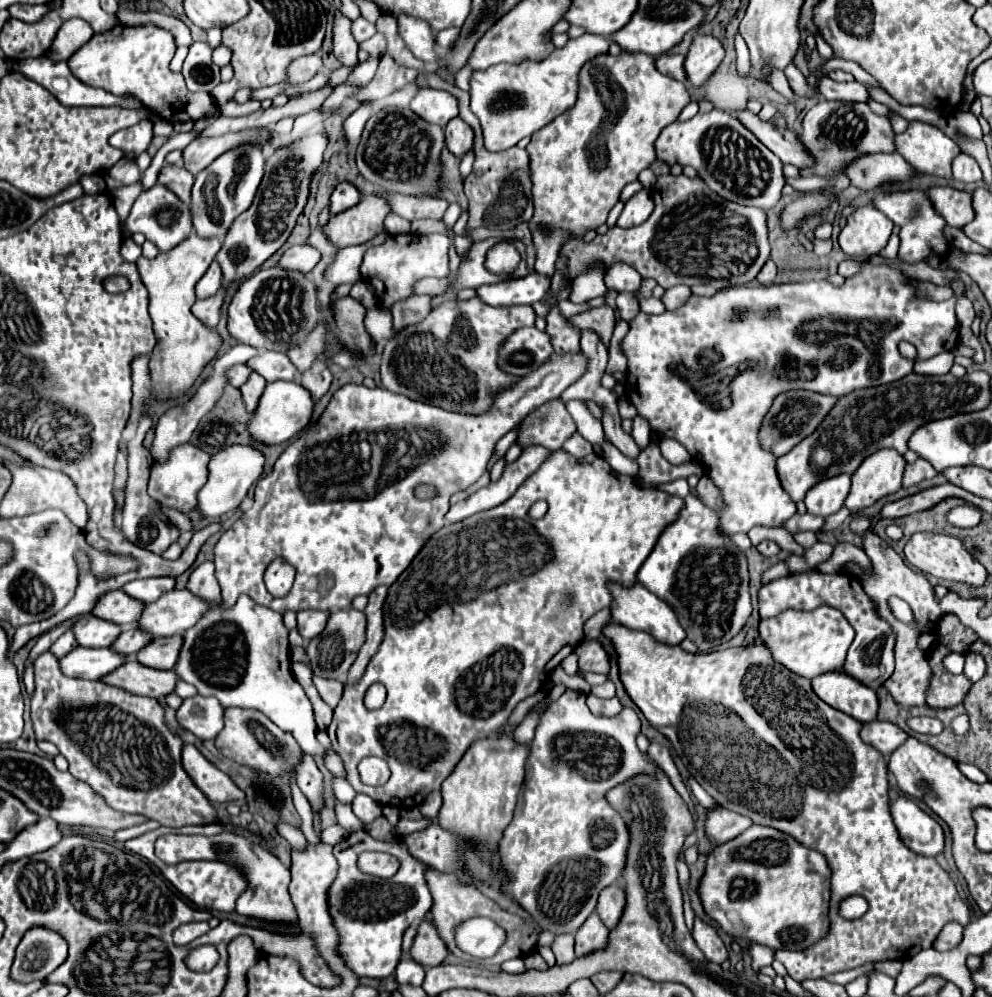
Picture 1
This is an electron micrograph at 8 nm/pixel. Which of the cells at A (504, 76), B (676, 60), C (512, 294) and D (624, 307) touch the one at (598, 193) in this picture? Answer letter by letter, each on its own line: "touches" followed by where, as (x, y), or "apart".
A: touches (576, 96)
B: touches (668, 75)
C: touches (541, 273)
D: apart

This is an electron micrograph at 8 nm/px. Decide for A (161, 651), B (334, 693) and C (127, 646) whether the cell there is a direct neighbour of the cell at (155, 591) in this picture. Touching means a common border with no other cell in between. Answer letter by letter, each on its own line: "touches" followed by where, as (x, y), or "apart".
A: apart
B: apart
C: apart

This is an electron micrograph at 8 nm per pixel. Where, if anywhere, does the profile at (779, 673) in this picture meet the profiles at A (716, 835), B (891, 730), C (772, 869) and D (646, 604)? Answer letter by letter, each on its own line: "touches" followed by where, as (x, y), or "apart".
A: touches (738, 813)
B: touches (868, 744)
C: touches (829, 881)
D: touches (645, 632)

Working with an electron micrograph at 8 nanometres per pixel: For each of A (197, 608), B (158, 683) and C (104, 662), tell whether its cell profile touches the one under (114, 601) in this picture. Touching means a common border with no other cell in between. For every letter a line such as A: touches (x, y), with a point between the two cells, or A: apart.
A: touches (140, 614)
B: apart
C: apart

